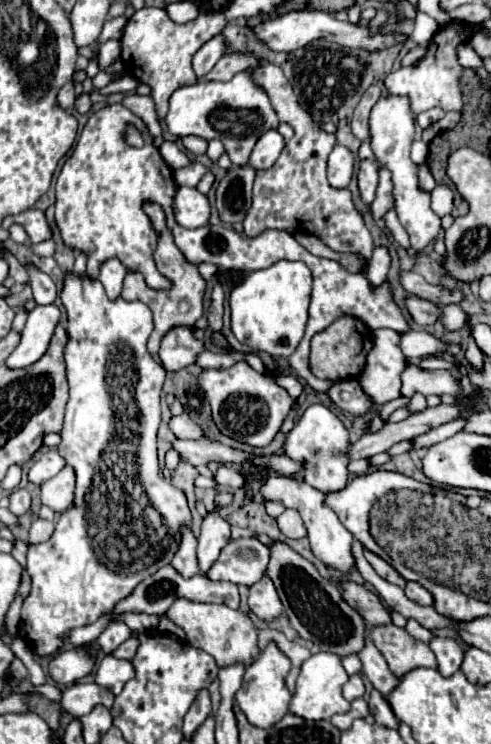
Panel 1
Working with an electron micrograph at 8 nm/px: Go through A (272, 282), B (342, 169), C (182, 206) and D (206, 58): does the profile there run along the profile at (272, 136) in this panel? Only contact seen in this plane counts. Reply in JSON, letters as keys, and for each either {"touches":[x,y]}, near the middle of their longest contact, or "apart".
{"A":"apart","B":"apart","C":"apart","D":"apart"}

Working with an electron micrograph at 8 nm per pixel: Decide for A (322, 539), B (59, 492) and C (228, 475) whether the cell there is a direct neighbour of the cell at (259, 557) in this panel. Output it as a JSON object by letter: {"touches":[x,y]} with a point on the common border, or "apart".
{"A":"apart","B":"apart","C":"apart"}

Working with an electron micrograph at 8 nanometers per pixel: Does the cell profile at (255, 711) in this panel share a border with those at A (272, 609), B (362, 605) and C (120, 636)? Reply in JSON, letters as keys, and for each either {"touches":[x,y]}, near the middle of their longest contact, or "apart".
{"A":"apart","B":"apart","C":"apart"}

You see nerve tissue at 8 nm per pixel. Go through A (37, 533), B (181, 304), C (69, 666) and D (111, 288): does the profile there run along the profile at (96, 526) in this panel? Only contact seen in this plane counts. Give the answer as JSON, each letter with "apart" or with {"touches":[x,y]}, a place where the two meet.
{"A":{"touches":[47,540]},"B":{"touches":[152,319]},"C":{"touches":[57,652]},"D":{"touches":[105,291]}}

